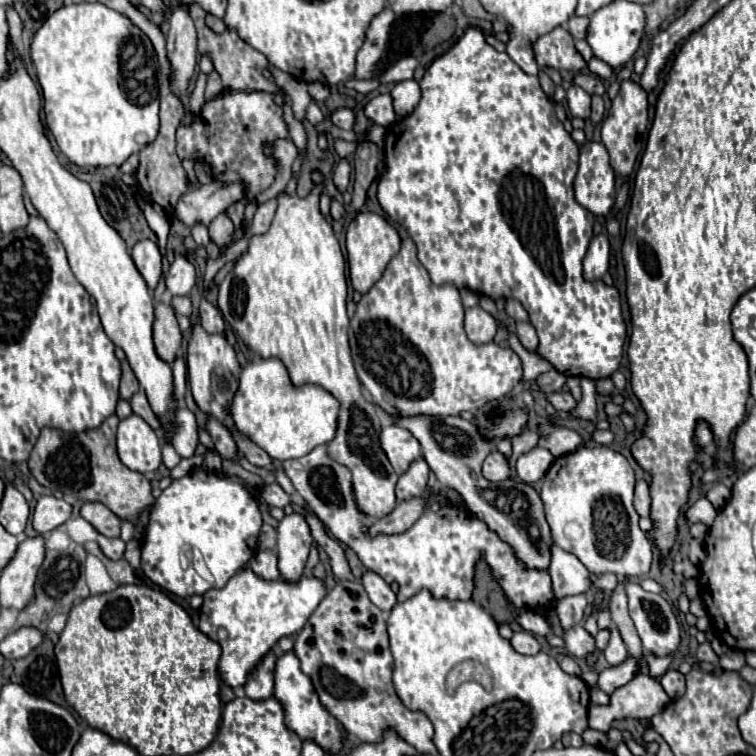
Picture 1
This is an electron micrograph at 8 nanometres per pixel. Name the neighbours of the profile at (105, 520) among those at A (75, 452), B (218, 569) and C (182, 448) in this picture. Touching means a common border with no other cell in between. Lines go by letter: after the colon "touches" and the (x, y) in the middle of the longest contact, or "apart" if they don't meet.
A: touches (106, 507)
B: apart
C: apart

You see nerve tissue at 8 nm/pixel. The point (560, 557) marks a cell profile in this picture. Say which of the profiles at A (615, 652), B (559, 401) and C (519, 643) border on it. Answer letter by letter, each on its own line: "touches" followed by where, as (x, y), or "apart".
A: apart
B: apart
C: apart

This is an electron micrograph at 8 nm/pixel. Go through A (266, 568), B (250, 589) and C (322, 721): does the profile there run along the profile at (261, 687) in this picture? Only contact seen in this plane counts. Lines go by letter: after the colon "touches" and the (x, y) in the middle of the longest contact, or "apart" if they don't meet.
A: apart
B: touches (255, 667)
C: touches (273, 677)

